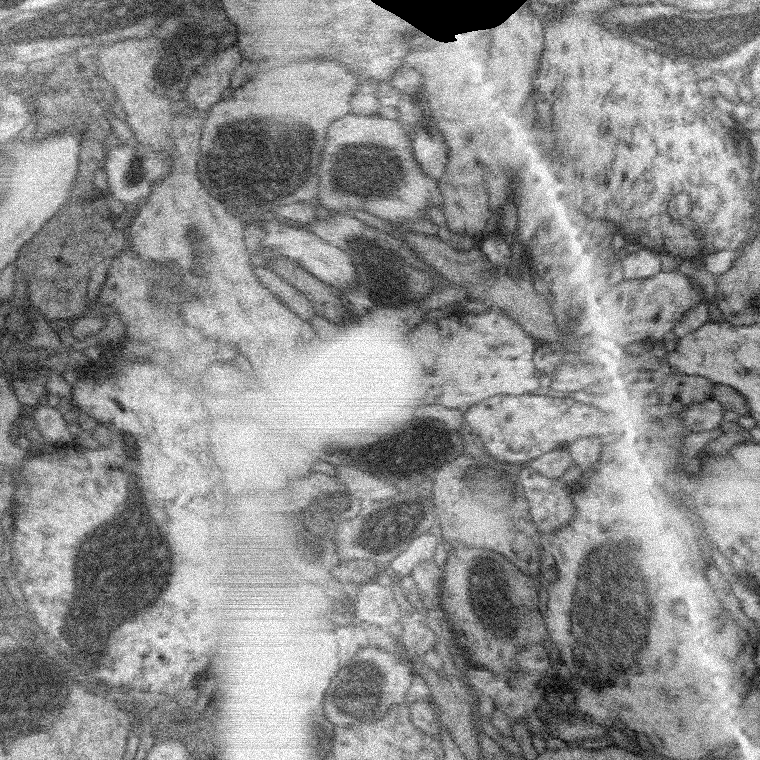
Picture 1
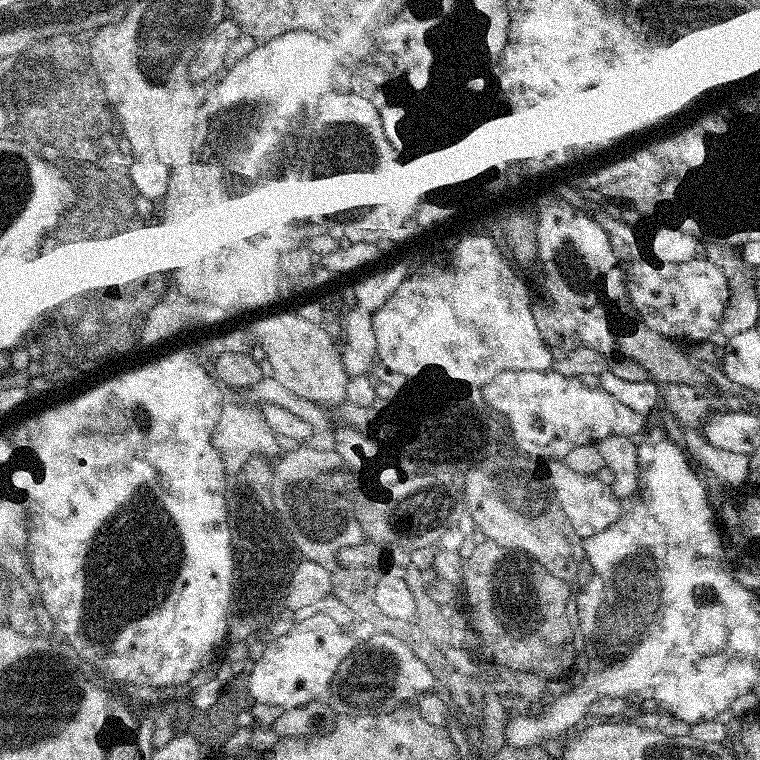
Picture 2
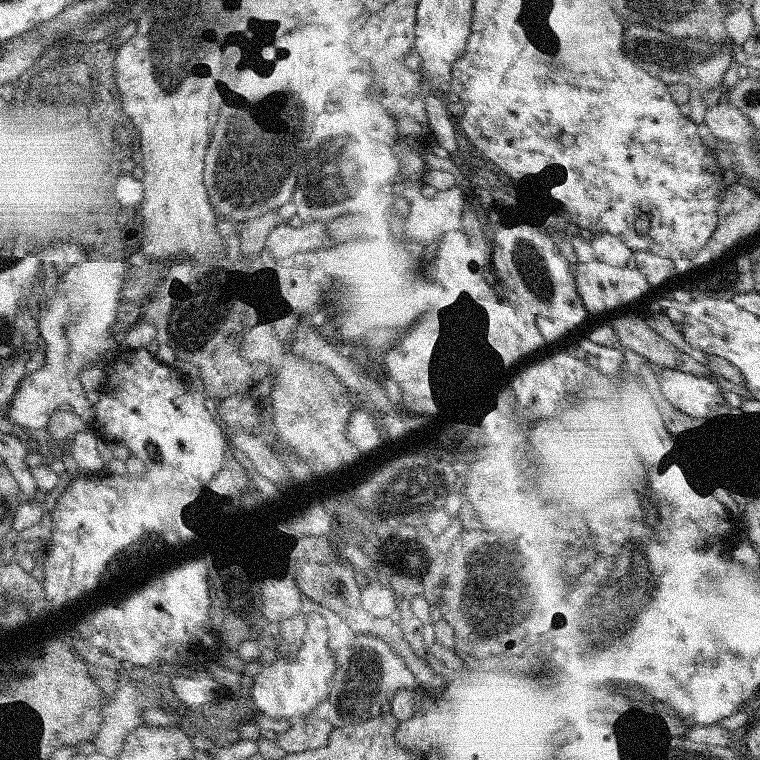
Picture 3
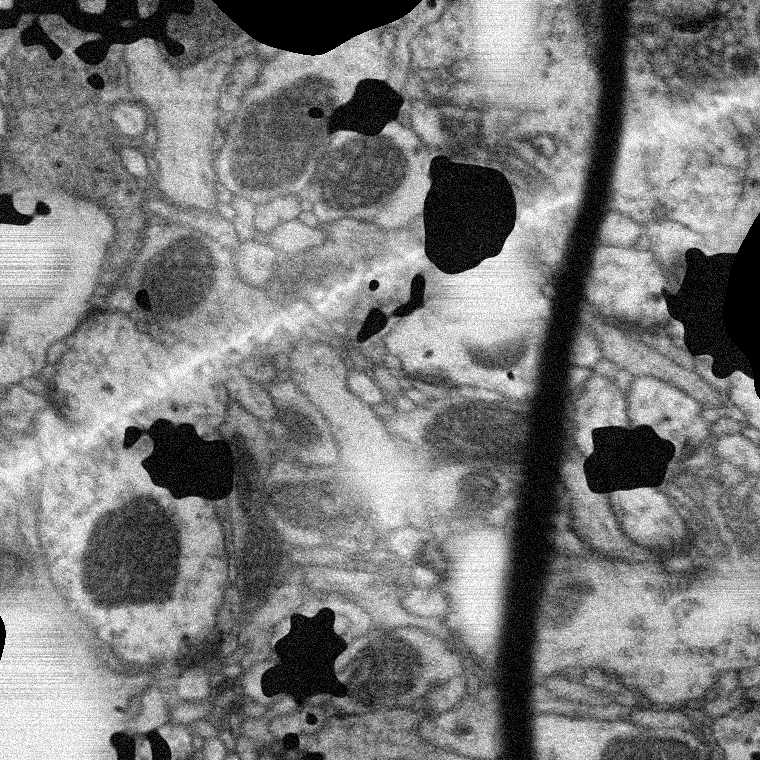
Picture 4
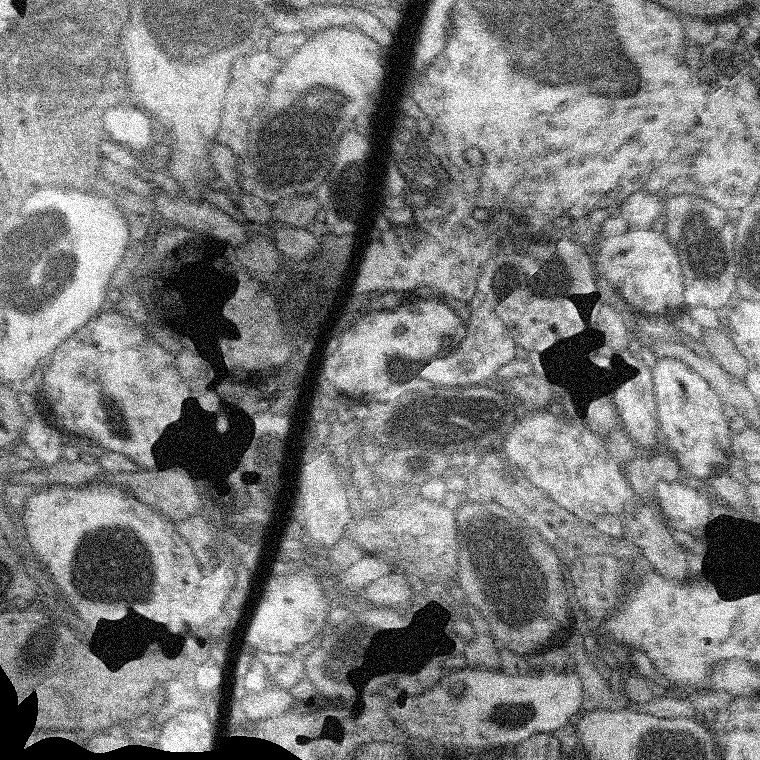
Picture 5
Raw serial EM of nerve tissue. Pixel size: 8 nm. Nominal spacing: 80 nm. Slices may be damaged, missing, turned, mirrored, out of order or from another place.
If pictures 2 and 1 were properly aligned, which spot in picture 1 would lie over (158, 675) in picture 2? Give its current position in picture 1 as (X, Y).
(148, 674)

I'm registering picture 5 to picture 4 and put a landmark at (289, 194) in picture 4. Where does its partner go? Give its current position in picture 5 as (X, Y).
(305, 205)

